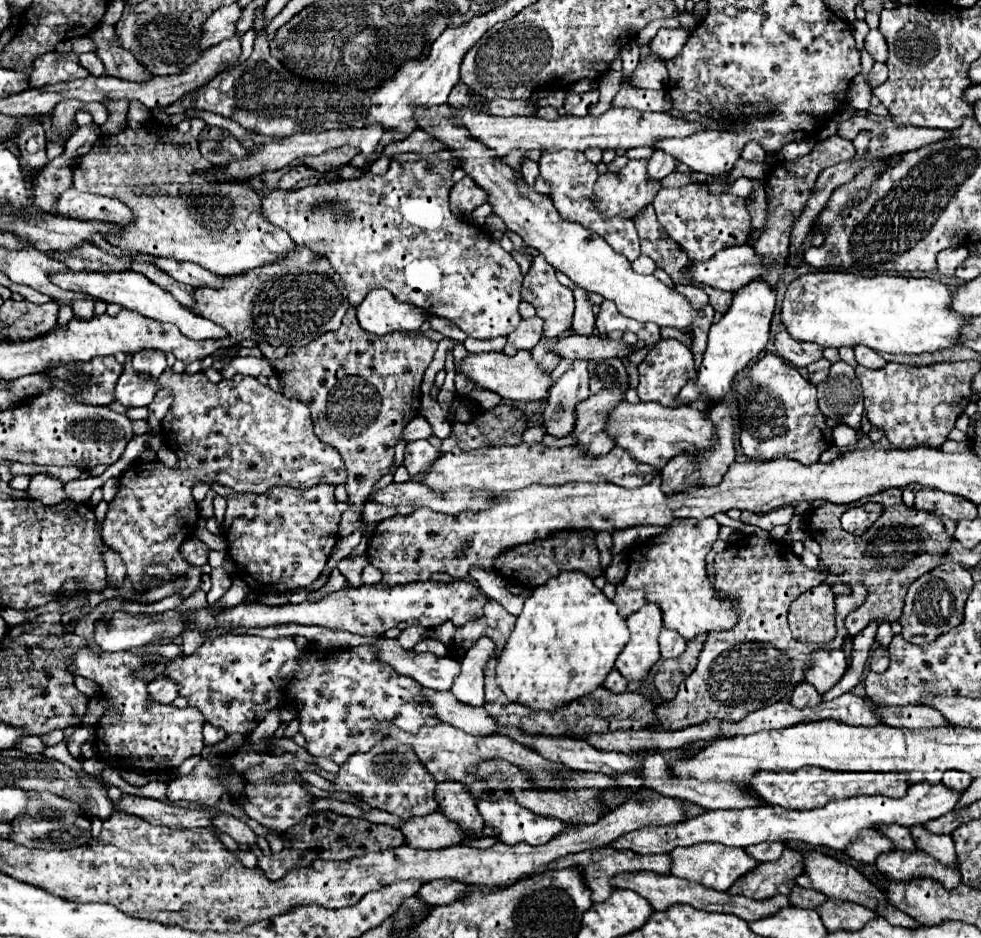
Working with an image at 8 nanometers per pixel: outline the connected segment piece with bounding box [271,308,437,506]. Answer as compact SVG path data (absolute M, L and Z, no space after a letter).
M349 308L339 330L319 336L303 348L289 348L287 356L281 360L271 360L277 376L285 386L283 394L291 400L299 400L309 406L317 438L337 448L343 456L349 472L347 484L344 484L349 492L349 506L363 506L377 480L389 474L395 444L405 424L409 424L409 420L419 414L419 386L423 382L427 366L433 360L435 350L437 342L429 340L423 334L409 336L407 332L391 332L389 336L381 338L373 336L359 326L353 308Z

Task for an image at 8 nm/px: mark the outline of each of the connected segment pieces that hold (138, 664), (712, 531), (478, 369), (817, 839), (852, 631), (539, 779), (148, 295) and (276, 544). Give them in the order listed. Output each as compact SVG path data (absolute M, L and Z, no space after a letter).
M89 648L79 650L73 656L69 670L75 676L93 680L107 700L113 702L113 708L101 718L97 726L97 756L117 770L139 768L139 770L175 770L187 758L199 756L203 750L203 724L205 718L197 708L173 708L161 704L147 706L147 682L135 676L137 670L145 666L145 660L133 652L105 652L95 656Z
M713 518L673 520L673 526L661 534L661 544L631 550L627 556L627 576L621 584L617 584L617 594L613 598L621 618L631 616L647 602L657 602L663 612L663 626L675 630L685 640L693 640L699 634L735 628L735 600L719 600L705 572L705 556L717 540L717 534L719 524Z
M519 350L515 356L505 356L501 352L483 352L483 354L469 354L461 362L461 372L467 374L477 386L497 392L505 400L513 402L529 402L529 400L547 400L551 382L551 372L543 370L533 358L529 350Z
M913 784L907 792L907 796L895 800L895 798L887 798L887 796L857 796L857 798L849 798L849 800L833 800L823 808L817 810L785 810L781 806L759 806L759 808L745 808L745 810L713 810L713 812L703 812L701 816L697 816L697 820L685 820L679 824L671 824L671 826L653 826L653 828L639 828L635 832L629 832L617 840L613 840L613 844L607 844L611 848L619 848L619 850L631 850L637 854L669 854L673 848L677 846L695 846L701 842L719 842L725 846L751 846L751 844L761 844L761 842L785 842L785 840L799 840L799 842L807 842L811 846L827 846L827 848L835 848L835 850L843 850L847 844L851 844L857 834L863 828L877 828L877 826L887 826L887 824L901 824L901 826L913 826L913 824L925 824L929 820L935 820L939 816L943 816L945 812L953 810L955 804L959 802L961 792L953 792L951 788L945 788L945 784Z
M897 488L883 490L881 494L875 496L875 500L889 500L889 502L883 504L885 508L883 516L863 536L853 536L841 528L839 516L843 512L843 506L823 504L807 516L807 534L813 540L817 540L821 546L821 556L819 556L821 564L831 566L839 562L845 566L845 574L841 576L829 574L827 580L865 582L869 590L865 604L853 610L845 618L849 636L857 636L871 620L881 620L881 622L899 620L907 586L919 576L923 576L925 572L933 570L943 560L943 554L951 544L951 538L943 528L943 522L935 514L905 506L901 498L901 490Z
M441 722L437 726L423 726L419 730L419 734L409 734L409 732L403 732L403 730L399 730L399 728L393 726L391 732L389 732L389 736L395 738L395 740L399 740L399 742L403 742L403 744L411 744L411 748L415 750L415 754L421 758L421 762L425 764L425 768L431 772L431 776L437 782L441 782L441 780L463 782L463 784L467 784L471 788L471 794L475 798L481 798L485 782L479 782L467 770L471 766L477 766L483 760L489 760L489 758L503 758L503 760L515 764L519 768L529 770L531 776L533 776L533 782L539 784L539 786L549 786L549 784L551 786L559 786L559 784L565 782L563 778L555 776L555 770L565 768L565 766L549 762L549 760L541 758L537 752L533 752L531 748L525 748L523 744L513 742L513 740L509 740L505 736L499 736L499 734L495 734L495 736L471 736L471 734L465 734L465 732L457 730L457 728Z
M67 270L67 272L57 272L57 274L51 274L49 276L53 280L53 284L61 286L63 290L73 290L73 292L81 292L81 294L87 294L91 298L99 298L107 304L119 304L121 308L127 308L127 310L133 310L133 312L139 312L141 316L145 318L151 318L151 320L159 320L159 322L171 322L175 324L187 338L191 340L207 340L207 338L225 338L227 332L217 326L215 322L207 320L207 318L201 318L197 314L193 314L191 310L187 310L185 306L181 306L171 294L167 292L161 292L161 288L157 288L153 282L149 282L143 274L137 274L137 272L131 272L131 270L125 270L125 272L87 272L87 270L81 270L81 272L73 272L73 270Z
M319 484L309 490L295 488L271 488L267 494L237 494L235 498L227 498L223 536L227 540L227 554L235 566L243 568L243 572L251 578L241 578L245 584L257 592L257 588L281 588L281 590L297 590L309 586L313 580L321 576L323 564L327 562L335 542L337 542L337 526L341 512L335 504L333 486Z

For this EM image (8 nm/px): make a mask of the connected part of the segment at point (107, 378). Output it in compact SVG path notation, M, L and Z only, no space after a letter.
M107 356L73 364L73 368L53 368L45 374L53 378L53 388L67 392L75 400L85 404L109 406L113 402L113 388L121 372L123 364L119 364L115 356Z

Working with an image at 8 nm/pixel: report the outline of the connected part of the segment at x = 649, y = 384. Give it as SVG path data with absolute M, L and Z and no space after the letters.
M659 340L657 346L645 356L645 360L639 364L639 386L637 396L641 402L659 402L663 406L679 406L681 400L677 400L677 394L681 388L697 376L693 354L689 348L677 340Z

